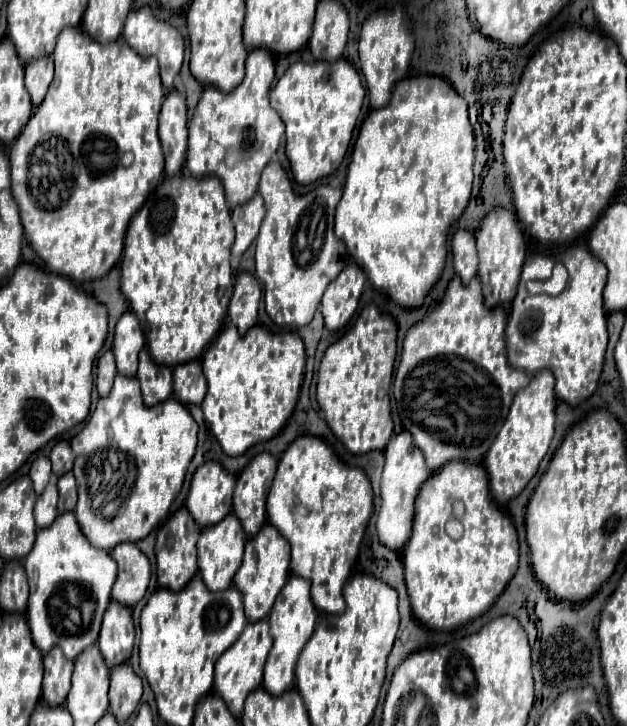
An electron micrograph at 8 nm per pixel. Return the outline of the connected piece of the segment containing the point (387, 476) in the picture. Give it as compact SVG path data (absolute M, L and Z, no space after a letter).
M406 430L390 438L388 446L384 448L384 456L386 456L386 464L382 472L382 504L378 512L376 530L382 544L386 544L392 550L400 550L410 538L412 518L414 518L414 498L422 482L430 476L430 470L424 464L422 452L414 446L412 434Z

